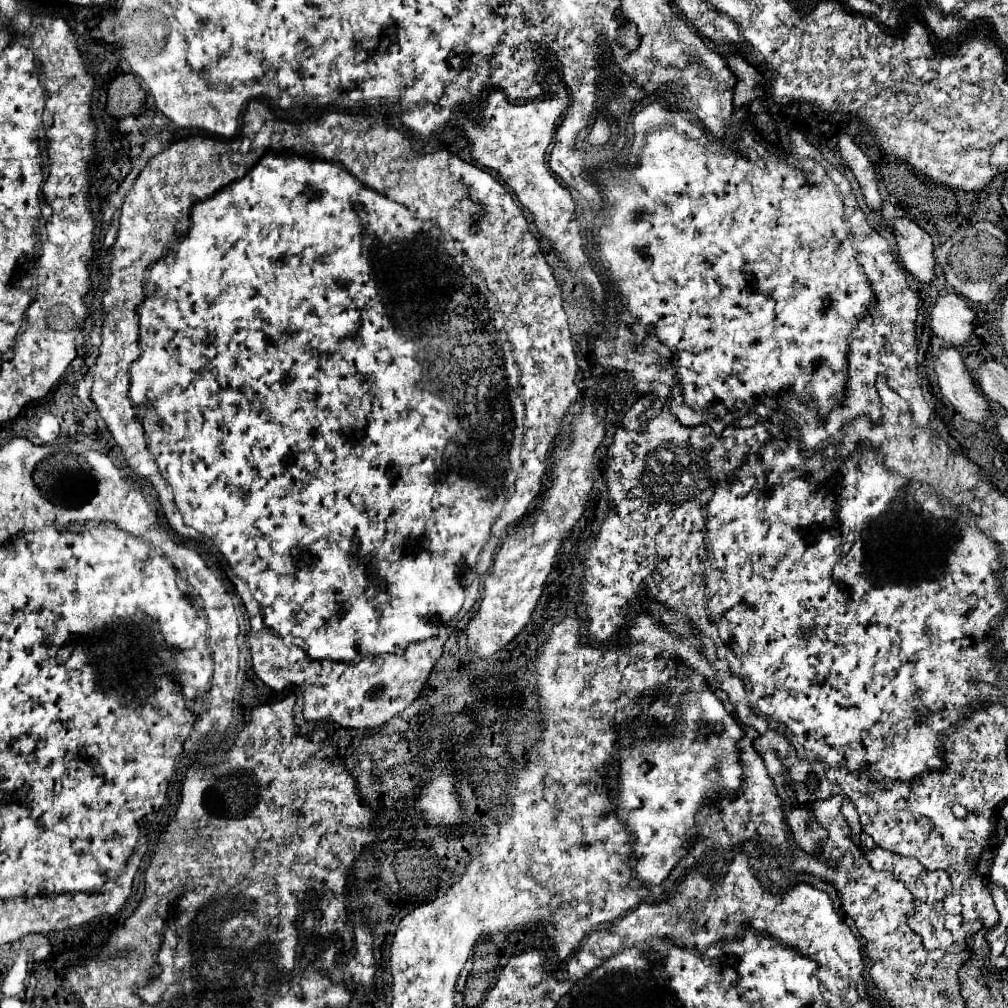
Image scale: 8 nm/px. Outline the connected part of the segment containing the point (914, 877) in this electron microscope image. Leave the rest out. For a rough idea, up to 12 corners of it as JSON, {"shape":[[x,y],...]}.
{"shape":[[865,851],[873,869],[909,887],[909,927],[927,949],[959,953],[981,921],[945,913],[947,871],[925,871],[917,859]]}

